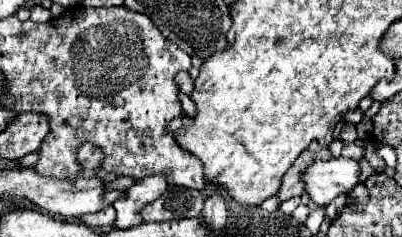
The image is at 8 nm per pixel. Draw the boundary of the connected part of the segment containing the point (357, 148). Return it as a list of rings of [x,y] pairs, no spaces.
[[[352,142],[352,144],[344,144],[344,148],[342,148],[342,156],[352,158],[352,160],[362,160],[362,158],[364,158],[364,148],[362,148],[360,144],[356,144],[356,142]]]

